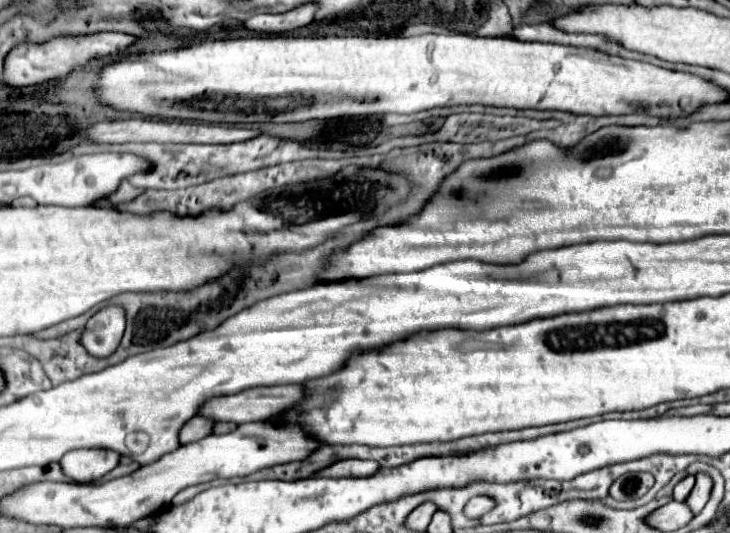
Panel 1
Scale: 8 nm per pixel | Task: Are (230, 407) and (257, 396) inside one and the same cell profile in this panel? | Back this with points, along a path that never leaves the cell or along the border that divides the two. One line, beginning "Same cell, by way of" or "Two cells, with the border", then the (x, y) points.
Same cell, by way of (244, 402)

